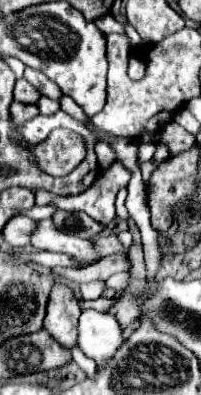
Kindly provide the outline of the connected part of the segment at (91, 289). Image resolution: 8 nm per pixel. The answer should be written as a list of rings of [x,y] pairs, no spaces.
[[[93,281],[93,283],[81,285],[83,299],[99,299],[99,297],[105,295],[105,291],[107,291],[107,283],[105,281]]]

